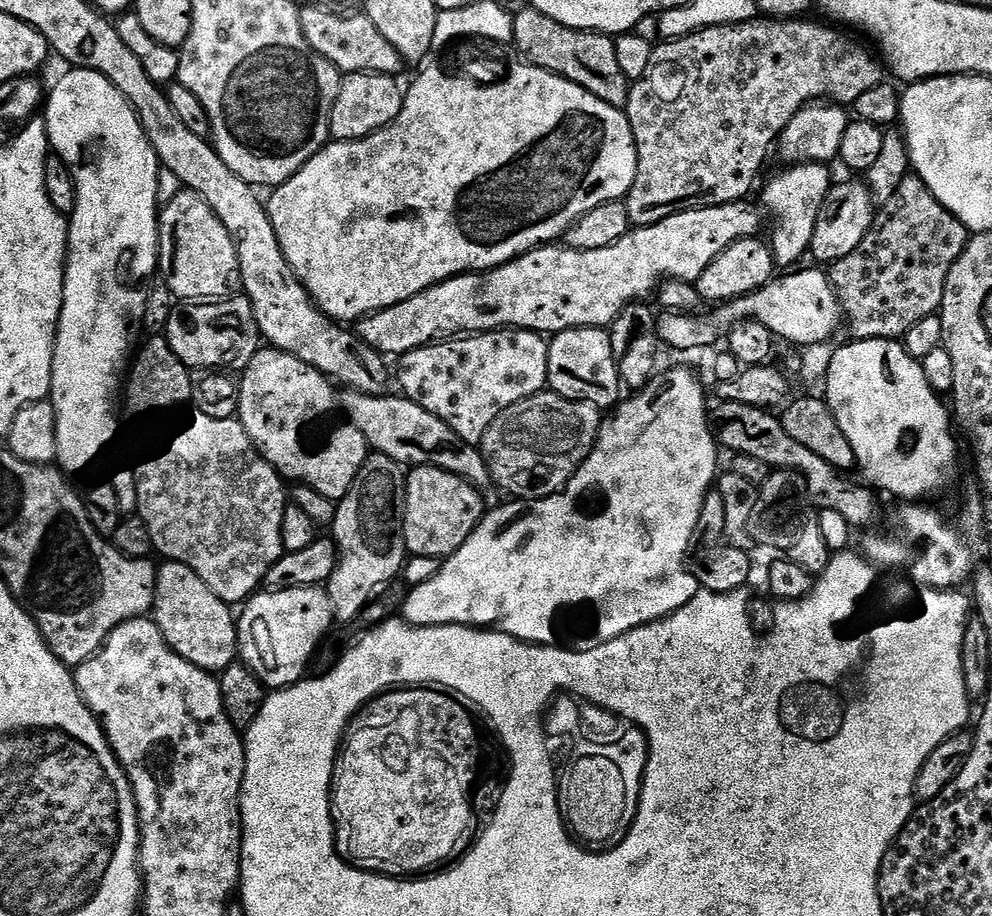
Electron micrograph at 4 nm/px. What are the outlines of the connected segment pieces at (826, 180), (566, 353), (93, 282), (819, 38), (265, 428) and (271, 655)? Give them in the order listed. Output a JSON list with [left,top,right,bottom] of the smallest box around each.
[[762,164,834,270],[548,328,622,410],[46,68,162,474],[626,18,882,226],[238,346,370,502],[236,587,334,690]]

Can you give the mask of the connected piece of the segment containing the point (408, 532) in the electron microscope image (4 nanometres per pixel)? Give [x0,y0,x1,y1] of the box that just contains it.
[404,464,486,556]

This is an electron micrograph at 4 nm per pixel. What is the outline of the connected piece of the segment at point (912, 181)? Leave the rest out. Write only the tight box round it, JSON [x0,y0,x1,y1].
[830,174,969,341]

